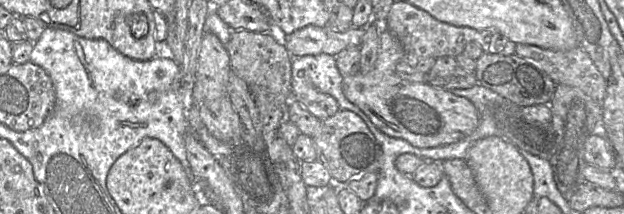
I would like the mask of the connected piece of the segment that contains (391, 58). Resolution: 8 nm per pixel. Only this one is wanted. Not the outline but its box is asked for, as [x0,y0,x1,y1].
[343,28,479,148]

